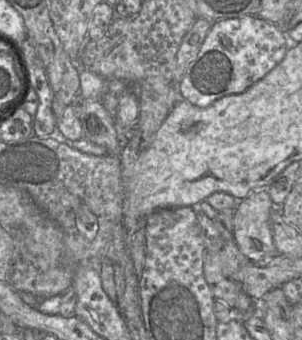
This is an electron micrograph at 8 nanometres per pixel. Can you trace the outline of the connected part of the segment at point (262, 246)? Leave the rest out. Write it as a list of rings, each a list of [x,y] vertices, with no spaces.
[[[267,189],[250,193],[246,198],[238,200],[233,212],[233,235],[240,251],[257,266],[268,265],[277,251],[270,225],[271,211],[275,208]]]

